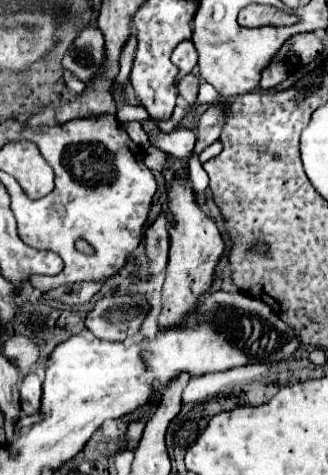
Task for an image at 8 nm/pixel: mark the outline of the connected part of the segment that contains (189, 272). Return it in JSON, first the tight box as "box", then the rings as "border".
{"box":[160,179,224,327],"border":[[[172,179],[168,185],[168,209],[172,215],[170,225],[170,259],[166,265],[166,283],[162,287],[162,311],[160,311],[160,327],[164,325],[176,325],[182,319],[186,319],[186,313],[190,313],[196,303],[200,301],[200,295],[210,291],[214,267],[224,253],[224,241],[220,237],[218,227],[208,217],[204,209],[200,209],[196,201],[196,193],[192,189],[190,181]]]}

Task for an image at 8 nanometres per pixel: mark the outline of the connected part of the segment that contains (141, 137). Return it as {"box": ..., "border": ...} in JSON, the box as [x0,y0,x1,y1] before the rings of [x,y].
{"box":[122,121,150,149],"border":[[[126,121],[126,123],[122,123],[122,127],[124,127],[124,131],[126,131],[138,145],[142,145],[144,149],[150,147],[148,135],[146,135],[146,131],[144,131],[144,127],[142,127],[140,121]]]}

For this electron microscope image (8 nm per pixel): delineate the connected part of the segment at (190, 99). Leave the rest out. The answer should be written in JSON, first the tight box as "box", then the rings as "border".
{"box":[178,73,200,107],"border":[[[188,73],[188,75],[184,75],[180,81],[178,81],[178,91],[180,91],[180,95],[186,99],[186,103],[192,107],[192,105],[196,105],[196,101],[198,101],[198,87],[200,87],[200,75],[196,75],[196,73]]]}

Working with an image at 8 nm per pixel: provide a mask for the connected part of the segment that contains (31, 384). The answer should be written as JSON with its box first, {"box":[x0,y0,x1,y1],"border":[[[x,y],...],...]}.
{"box":[20,375,42,415],"border":[[[28,375],[24,377],[22,385],[20,385],[20,405],[22,411],[26,415],[34,415],[40,409],[40,401],[42,401],[42,379],[38,375]]]}

